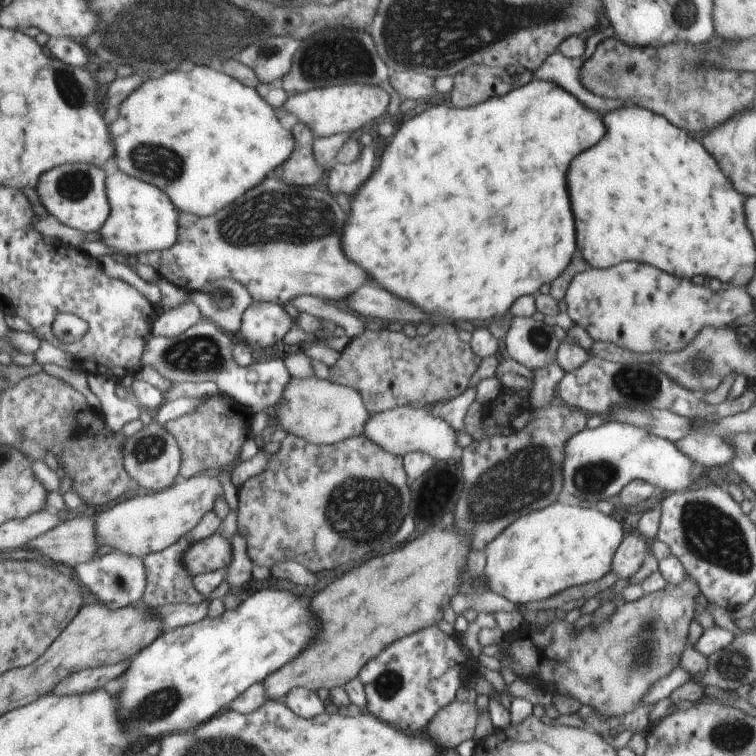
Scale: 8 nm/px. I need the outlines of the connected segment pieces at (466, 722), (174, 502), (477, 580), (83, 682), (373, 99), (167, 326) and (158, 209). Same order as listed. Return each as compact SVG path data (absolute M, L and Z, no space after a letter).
M455 700L434 714L424 733L438 748L455 750L464 740L474 738L478 716L480 710L476 703Z
M217 471L194 474L175 482L168 490L145 492L142 496L118 502L110 510L94 514L98 546L112 546L114 552L142 558L176 544L204 518L204 514L214 511L218 498L224 498L218 475Z
M466 564L466 570L460 574L460 588L458 588L458 594L454 595L452 597L452 600L450 602L450 607L454 610L454 613L456 613L457 616L461 615L465 610L477 610L478 613L480 612L486 612L489 614L494 614L497 611L505 611L505 612L511 612L516 608L516 604L510 602L508 599L501 597L500 595L493 592L490 588L490 584L488 584L488 576L484 576L484 573L482 576L470 576L467 572L467 564Z
M132 658L122 660L118 664L81 670L79 673L71 674L66 680L60 682L52 693L56 696L78 696L78 694L94 692L102 686L107 687L113 684L118 676L122 676L128 670L130 662L132 662Z
M338 84L338 86L316 88L316 90L288 96L282 107L290 114L298 116L299 122L313 130L312 134L316 136L313 148L314 158L324 168L332 168L338 150L346 144L348 138L351 138L352 132L358 128L367 128L374 120L379 121L382 114L386 114L389 100L388 92L378 86Z
M184 302L160 315L159 320L155 322L155 335L168 338L178 336L198 324L202 318L202 312L196 304Z
M118 170L112 172L112 178L108 178L108 190L112 190L112 202L116 202L116 218L112 218L104 230L98 230L104 238L102 243L108 248L115 248L125 257L134 257L140 253L166 250L179 240L178 210L171 197L160 187Z

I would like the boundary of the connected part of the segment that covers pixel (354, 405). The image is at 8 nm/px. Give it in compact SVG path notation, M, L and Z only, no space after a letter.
M316 375L307 378L290 376L290 382L284 390L284 400L270 411L288 434L298 436L310 444L331 445L346 438L364 434L364 428L370 420L370 414L364 400L357 390L350 386L319 379Z

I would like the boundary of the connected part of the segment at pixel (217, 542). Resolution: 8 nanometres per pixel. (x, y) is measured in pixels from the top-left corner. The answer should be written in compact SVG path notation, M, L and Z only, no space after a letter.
M214 533L200 542L194 542L182 556L184 570L194 578L197 574L206 574L220 568L228 568L232 562L232 546L224 536Z

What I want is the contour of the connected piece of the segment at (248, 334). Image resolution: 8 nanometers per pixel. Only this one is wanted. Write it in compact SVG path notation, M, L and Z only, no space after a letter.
M256 302L242 314L240 330L236 337L243 340L252 351L270 348L283 340L291 329L291 317L282 305L269 302Z

